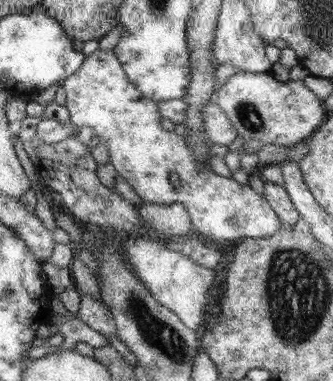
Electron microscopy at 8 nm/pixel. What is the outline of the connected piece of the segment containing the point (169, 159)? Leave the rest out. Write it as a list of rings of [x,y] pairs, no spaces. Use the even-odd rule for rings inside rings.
[[[99,49],[90,54],[85,58],[82,67],[72,76],[68,76],[61,86],[66,91],[64,106],[70,114],[69,122],[62,125],[55,119],[42,120],[36,128],[36,135],[42,142],[54,144],[73,137],[74,127],[78,127],[78,133],[82,127],[90,127],[94,130],[93,146],[100,141],[108,146],[108,156],[116,169],[116,174],[130,183],[144,203],[171,205],[180,202],[188,212],[194,228],[202,233],[202,239],[211,245],[221,240],[237,240],[237,238],[268,238],[276,234],[276,230],[286,226],[282,224],[266,197],[257,194],[250,185],[239,184],[232,177],[220,176],[212,169],[198,167],[198,162],[185,140],[177,136],[176,132],[168,132],[162,128],[162,118],[156,103],[142,95],[136,86],[128,81],[128,75],[113,51]]]

